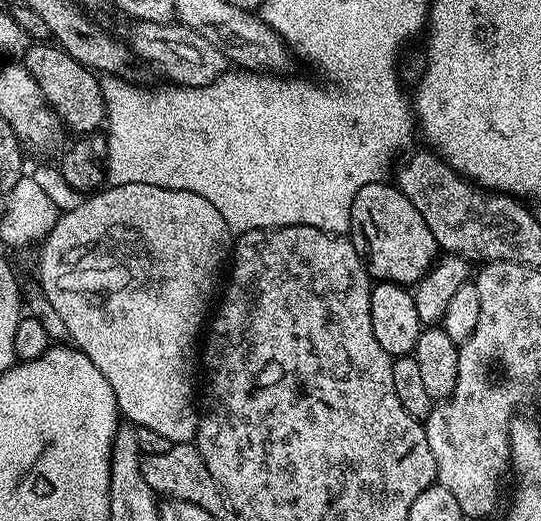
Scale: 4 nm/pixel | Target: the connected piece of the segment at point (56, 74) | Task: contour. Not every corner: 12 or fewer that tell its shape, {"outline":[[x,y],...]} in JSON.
{"outline":[[35,44],[22,63],[71,131],[105,123],[97,73],[59,46]]}

